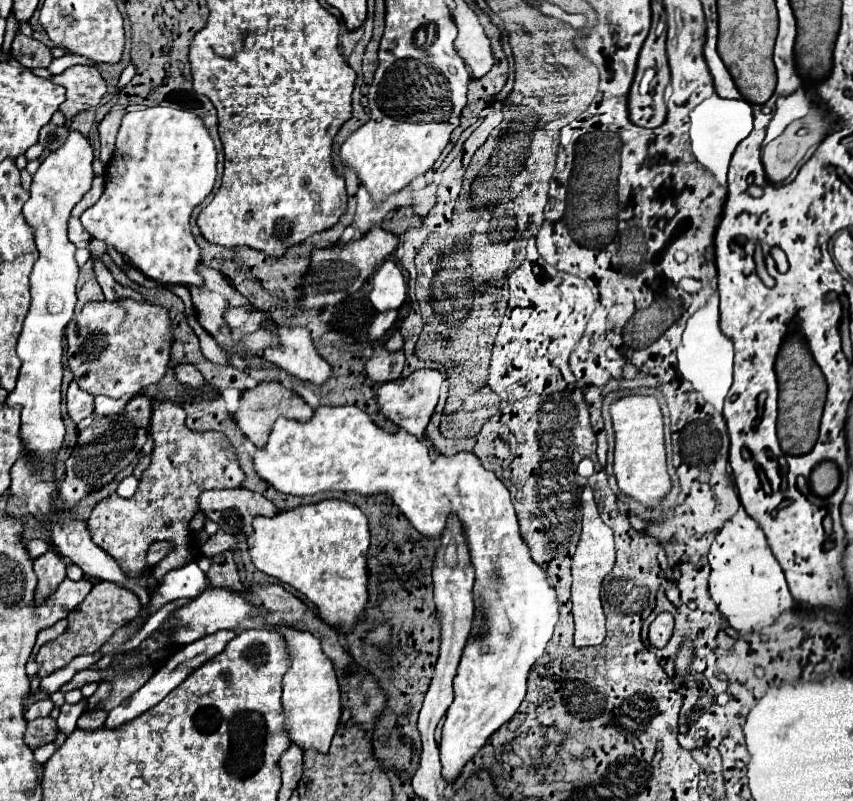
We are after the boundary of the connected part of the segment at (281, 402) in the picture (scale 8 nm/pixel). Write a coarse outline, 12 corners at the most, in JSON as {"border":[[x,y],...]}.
{"border":[[279,381],[245,389],[233,415],[263,447],[277,417],[309,421],[313,409]]}

